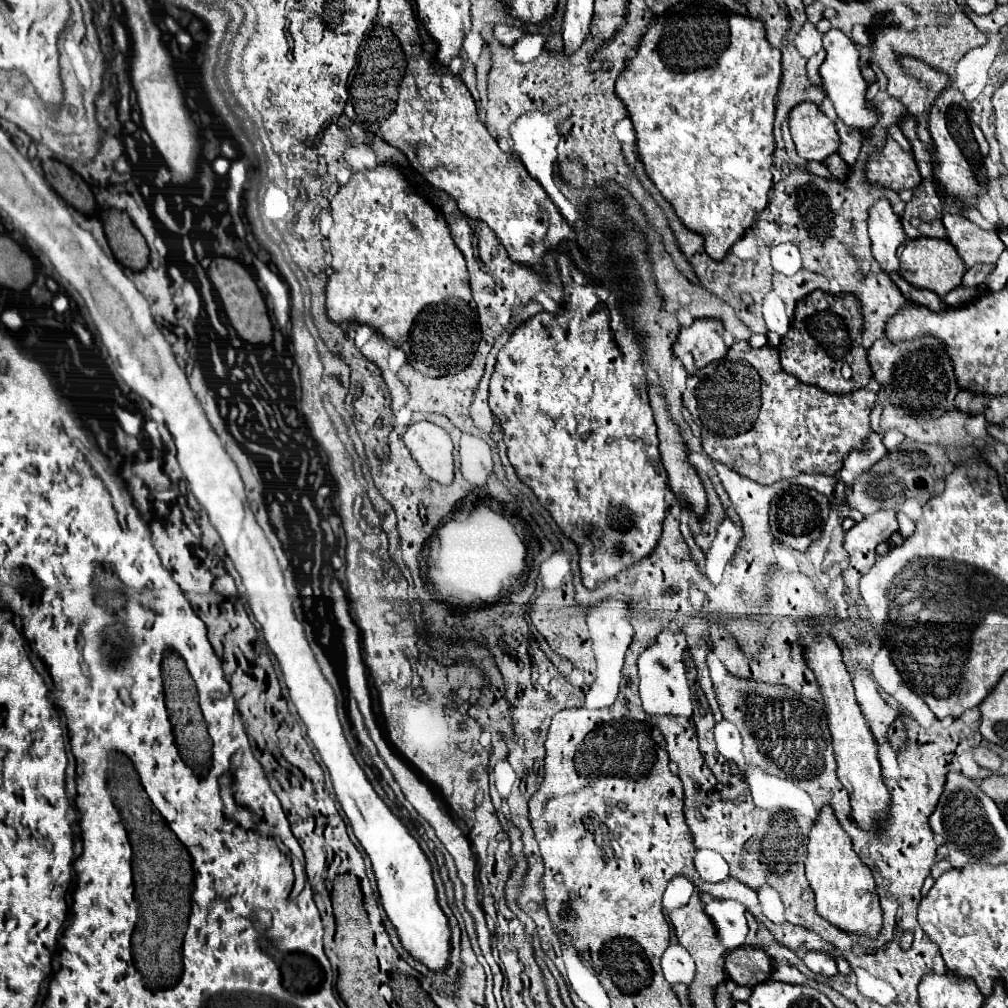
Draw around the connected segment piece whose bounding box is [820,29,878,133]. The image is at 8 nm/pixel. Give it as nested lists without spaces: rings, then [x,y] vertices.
[[[830,29],[824,33],[824,51],[826,51],[826,59],[820,65],[820,77],[822,77],[822,87],[828,95],[828,99],[834,103],[834,109],[838,113],[838,117],[850,125],[852,129],[866,133],[878,119],[878,113],[874,111],[874,107],[864,99],[866,93],[866,81],[860,75],[860,53],[856,49],[856,45],[852,43],[850,37],[846,37],[842,31],[838,29]]]

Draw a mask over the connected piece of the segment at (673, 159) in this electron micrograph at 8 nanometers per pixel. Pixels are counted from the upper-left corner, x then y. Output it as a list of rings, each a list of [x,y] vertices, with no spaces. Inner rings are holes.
[[[698,1],[698,3],[680,3],[668,9],[664,15],[658,17],[654,25],[648,27],[644,33],[636,57],[630,59],[630,65],[622,71],[616,81],[616,95],[624,103],[628,117],[636,131],[636,153],[644,165],[646,175],[656,185],[656,189],[664,195],[664,199],[672,205],[678,219],[686,229],[704,237],[704,249],[714,261],[722,261],[728,249],[744,235],[748,227],[754,225],[754,217],[768,205],[768,191],[772,187],[772,153],[774,153],[774,135],[772,135],[772,119],[774,119],[774,97],[780,83],[780,53],[774,49],[764,35],[762,25],[758,21],[746,21],[746,17],[738,17],[730,13],[718,3],[712,1]]]

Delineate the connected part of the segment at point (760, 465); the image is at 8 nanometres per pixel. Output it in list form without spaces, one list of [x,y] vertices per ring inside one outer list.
[[[738,341],[728,349],[726,357],[706,365],[706,369],[700,369],[688,379],[682,401],[694,423],[700,427],[704,453],[712,461],[718,461],[760,485],[772,485],[800,473],[836,475],[842,469],[842,461],[852,451],[862,451],[862,445],[870,435],[870,411],[876,405],[878,395],[868,389],[858,389],[848,395],[830,395],[788,375],[780,367],[778,349],[770,345],[754,349],[746,341]]]

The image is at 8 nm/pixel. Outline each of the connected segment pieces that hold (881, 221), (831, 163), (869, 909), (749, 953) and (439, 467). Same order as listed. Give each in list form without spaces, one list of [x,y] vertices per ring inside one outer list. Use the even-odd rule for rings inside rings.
[[[882,199],[870,209],[868,235],[872,241],[872,257],[878,261],[882,271],[898,271],[900,261],[896,251],[900,245],[906,243],[906,235],[902,233],[900,217],[892,211],[888,201]]]
[[[838,153],[832,154],[825,161],[827,163],[828,170],[834,177],[837,177],[840,181],[844,181],[844,179],[848,177],[849,166],[838,155]]]
[[[822,809],[810,829],[806,879],[814,891],[816,913],[836,929],[856,937],[878,937],[882,929],[882,909],[870,869],[852,851],[850,837],[838,825],[832,809]]]
[[[744,945],[726,955],[724,971],[736,985],[754,987],[770,977],[772,961],[762,949]]]
[[[428,421],[408,425],[402,435],[404,445],[408,447],[412,459],[418,467],[436,483],[450,485],[454,479],[454,461],[452,461],[452,441],[448,433]]]

